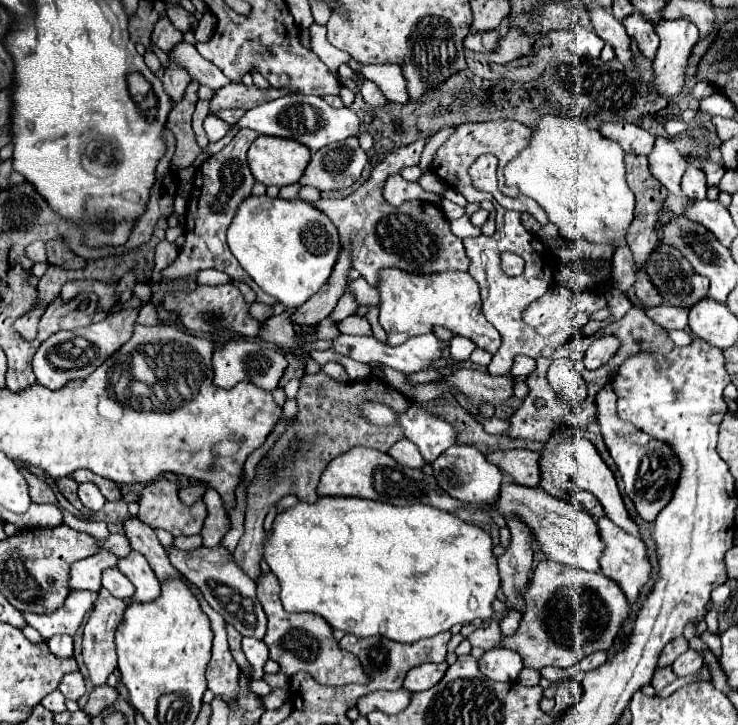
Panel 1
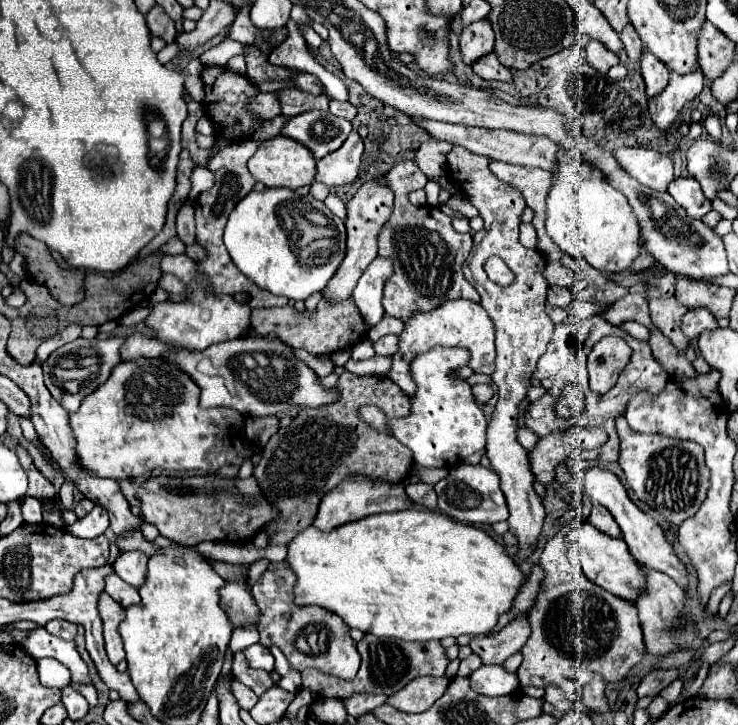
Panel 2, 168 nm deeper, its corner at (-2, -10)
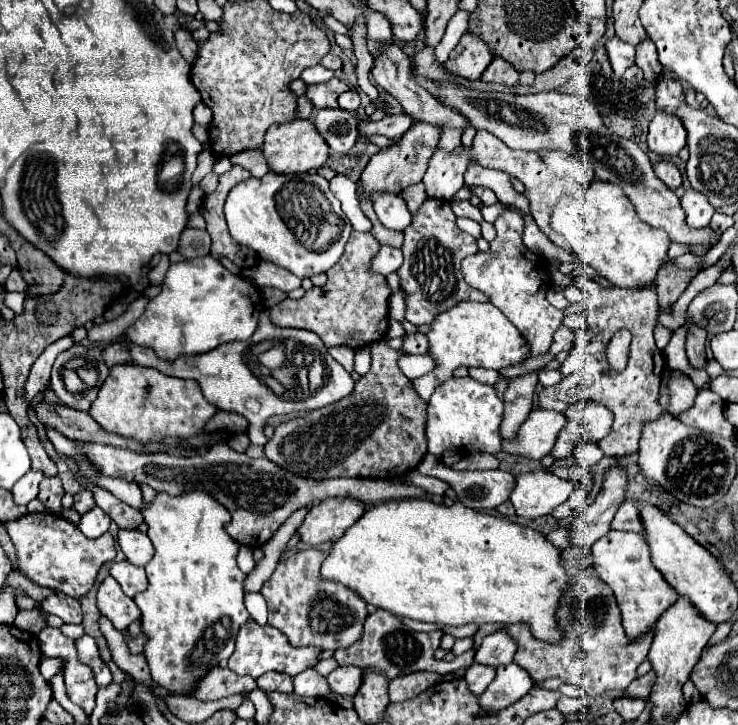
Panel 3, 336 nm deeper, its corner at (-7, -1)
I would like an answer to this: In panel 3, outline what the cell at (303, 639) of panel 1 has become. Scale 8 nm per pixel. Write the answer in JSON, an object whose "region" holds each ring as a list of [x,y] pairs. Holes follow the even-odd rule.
{"region":[[[315,548],[287,554],[283,562],[279,560],[275,572],[261,588],[269,606],[269,624],[279,628],[293,646],[321,646],[323,650],[337,650],[351,646],[361,638],[367,604],[353,590],[347,590],[347,586],[321,578],[319,568],[325,558],[327,552]]]}

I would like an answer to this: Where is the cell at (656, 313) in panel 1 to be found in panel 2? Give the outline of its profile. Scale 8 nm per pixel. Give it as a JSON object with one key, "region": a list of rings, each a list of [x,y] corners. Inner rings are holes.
{"region":[[[692,309],[688,311],[684,317],[682,317],[682,333],[688,337],[688,339],[696,339],[702,331],[710,331],[710,329],[716,329],[716,317],[708,311],[708,309]]]}

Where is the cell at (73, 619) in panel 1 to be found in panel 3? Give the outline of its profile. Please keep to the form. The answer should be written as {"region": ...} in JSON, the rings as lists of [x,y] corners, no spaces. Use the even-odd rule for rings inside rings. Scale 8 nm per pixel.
{"region":[[[51,592],[41,602],[41,608],[49,614],[59,616],[65,624],[81,624],[81,606],[75,598],[67,598],[67,594]]]}

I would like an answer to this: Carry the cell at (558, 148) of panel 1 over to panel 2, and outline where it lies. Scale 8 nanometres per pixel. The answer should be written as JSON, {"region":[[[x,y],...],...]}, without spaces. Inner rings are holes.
{"region":[[[572,157],[560,159],[552,175],[552,189],[546,197],[546,231],[550,239],[568,255],[590,263],[598,271],[626,271],[630,263],[640,255],[638,237],[640,225],[632,213],[632,207],[618,189],[614,189],[606,175],[594,167],[594,163],[580,163]]]}

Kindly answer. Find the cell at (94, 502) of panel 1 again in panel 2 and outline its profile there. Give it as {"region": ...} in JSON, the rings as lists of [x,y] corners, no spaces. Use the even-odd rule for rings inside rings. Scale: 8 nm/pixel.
{"region":[[[94,505],[94,509],[92,509],[86,517],[78,519],[74,525],[68,527],[68,531],[70,531],[72,535],[82,537],[82,539],[98,537],[98,535],[102,535],[106,529],[108,529],[108,515],[106,515],[106,511],[102,511],[102,507],[98,507],[98,505]]]}

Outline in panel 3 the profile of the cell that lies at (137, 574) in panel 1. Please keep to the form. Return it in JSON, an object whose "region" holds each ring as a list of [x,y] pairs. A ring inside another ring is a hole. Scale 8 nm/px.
{"region":[[[121,528],[119,536],[117,536],[117,542],[119,542],[123,554],[127,556],[127,560],[135,566],[145,566],[153,558],[151,540],[141,530]]]}

